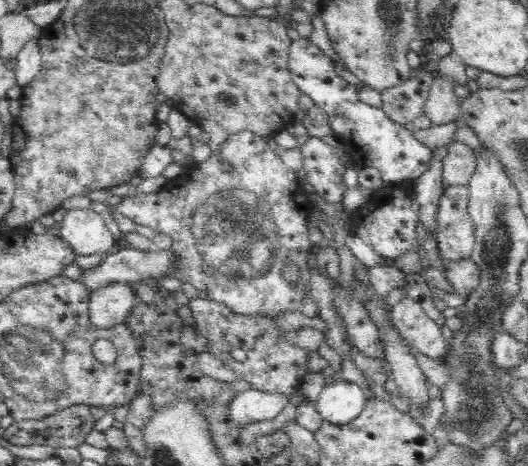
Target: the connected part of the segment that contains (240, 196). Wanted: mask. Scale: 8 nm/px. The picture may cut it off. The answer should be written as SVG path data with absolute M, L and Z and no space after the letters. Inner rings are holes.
M242 130L237 134L232 134L218 146L218 153L211 152L203 162L195 162L184 168L178 177L173 180L167 180L157 192L139 192L137 196L125 197L118 208L113 210L121 212L123 216L130 218L137 226L147 226L147 228L152 228L156 234L164 234L171 238L172 243L169 251L174 256L174 262L176 263L168 272L169 277L176 278L181 282L190 282L197 291L207 291L211 298L215 298L215 301L222 302L229 309L239 314L265 313L275 317L285 310L301 311L302 307L300 302L303 293L307 288L310 290L310 274L307 271L307 258L309 258L309 250L312 244L307 235L309 232L309 222L311 222L311 214L314 213L314 210L309 195L302 190L300 179L297 177L297 171L287 166L283 157L279 155L279 151L270 148L265 138L261 135L255 134L250 130ZM222 159L232 164L232 171L222 173L219 167ZM287 266L294 266L298 270L299 278L294 282L294 285L291 281L287 281L285 275L283 275L283 270Z

